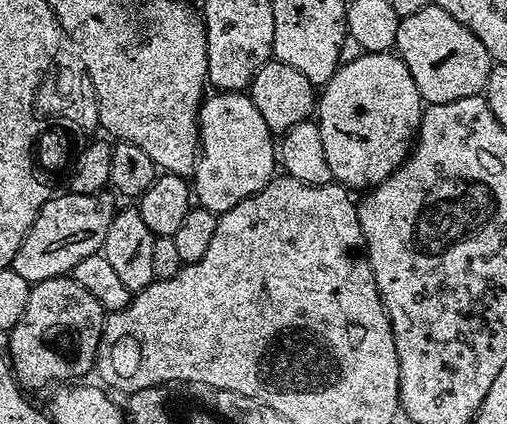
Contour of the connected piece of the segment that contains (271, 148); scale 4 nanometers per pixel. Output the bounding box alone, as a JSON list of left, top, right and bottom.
[192,92,276,214]

